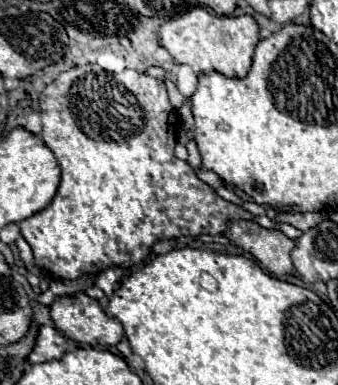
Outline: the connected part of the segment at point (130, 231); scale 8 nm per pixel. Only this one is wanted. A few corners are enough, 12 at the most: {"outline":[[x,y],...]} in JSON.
{"outline":[[163,80],[39,96],[61,184],[19,222],[75,280],[253,216],[173,154]]}

